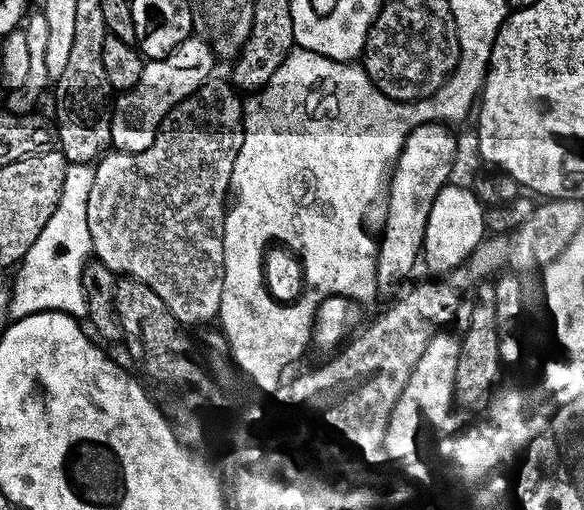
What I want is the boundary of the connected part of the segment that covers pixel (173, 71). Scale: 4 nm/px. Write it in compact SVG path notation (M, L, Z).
M195 35L188 37L170 55L145 64L142 79L134 88L121 92L111 106L111 148L121 153L146 151L154 143L164 116L180 101L185 101L189 93L197 93L201 83L213 76L214 54L210 46Z

